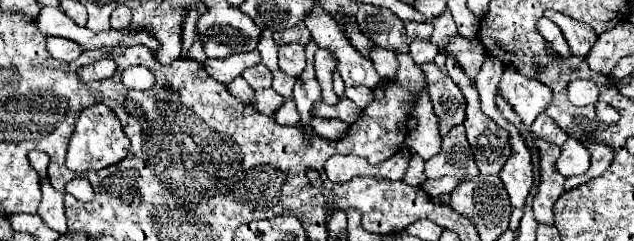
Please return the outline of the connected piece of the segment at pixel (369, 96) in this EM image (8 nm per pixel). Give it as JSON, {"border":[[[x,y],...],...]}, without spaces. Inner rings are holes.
{"border":[[[347,86],[347,88],[345,88],[345,96],[347,96],[351,102],[355,102],[359,108],[367,108],[367,106],[373,102],[373,92],[365,86],[355,86],[355,88]]]}

